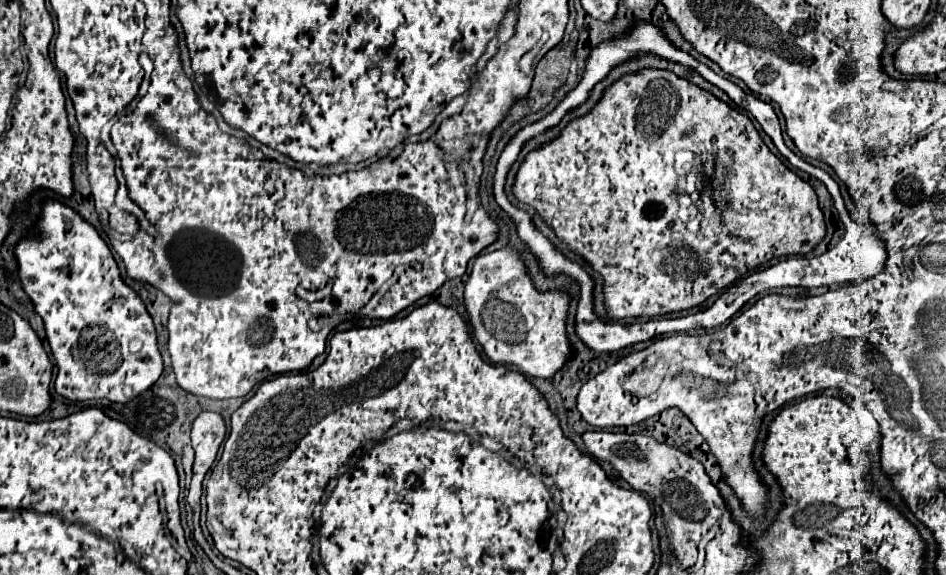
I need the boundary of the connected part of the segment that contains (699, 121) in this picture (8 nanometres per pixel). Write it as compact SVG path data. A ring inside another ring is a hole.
M642 68L638 72L624 74L604 90L602 98L588 114L574 118L556 140L528 152L512 186L514 196L532 206L554 230L558 240L562 240L576 256L584 258L602 276L606 316L614 320L640 316L654 318L700 306L706 298L718 294L728 284L734 284L738 278L772 258L804 256L812 252L826 236L824 214L818 206L814 188L788 170L778 156L768 150L752 120L730 108L712 92L706 92L682 78L670 80L670 76L676 74L660 68ZM680 146L682 150L688 146L686 149L694 153L706 147L706 151L715 154L715 170L709 182L714 186L712 196L718 204L720 216L728 216L722 216L722 226L712 230L712 240L702 232L698 232L696 238L690 238L690 232L686 232L684 238L682 232L686 226L678 218L676 202L664 202L664 194L670 192L670 186L664 186L664 172L670 170L668 158L678 152Z

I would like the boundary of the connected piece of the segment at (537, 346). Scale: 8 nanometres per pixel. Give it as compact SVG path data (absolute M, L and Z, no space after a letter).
M512 248L480 254L474 260L472 274L464 286L464 306L472 336L494 364L510 364L528 376L552 378L570 356L564 328L568 296L562 292L536 292Z

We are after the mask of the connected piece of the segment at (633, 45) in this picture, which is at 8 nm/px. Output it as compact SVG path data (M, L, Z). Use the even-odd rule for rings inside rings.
M638 18L638 20L634 20L634 24L632 24L626 32L622 32L622 34L618 34L618 36L612 36L612 38L602 40L600 44L596 44L596 46L588 52L588 58L586 58L586 64L584 64L584 74L582 74L582 80L578 82L578 86L572 88L548 116L544 116L542 120L538 120L538 122L534 122L534 124L524 126L522 132L536 132L536 134L538 134L538 132L544 132L544 130L550 128L550 126L556 126L570 108L580 106L580 104L588 98L588 92L594 88L596 82L600 82L600 80L610 72L612 66L628 60L628 58L630 58L632 54L636 54L636 52L654 52L654 54L658 54L658 56L662 56L662 58L666 58L666 60L674 60L674 62L680 62L680 64L684 64L684 66L688 66L688 68L694 68L694 70L700 72L708 82L712 82L714 86L718 86L720 90L724 90L732 100L736 100L736 84L734 84L734 82L730 82L728 78L724 78L724 76L720 76L720 74L716 74L712 68L708 68L708 66L702 64L700 60L692 58L692 56L690 56L688 52L684 52L682 48L674 46L674 44L668 40L668 36L664 34L662 28L654 26L654 24L648 22L648 20Z

